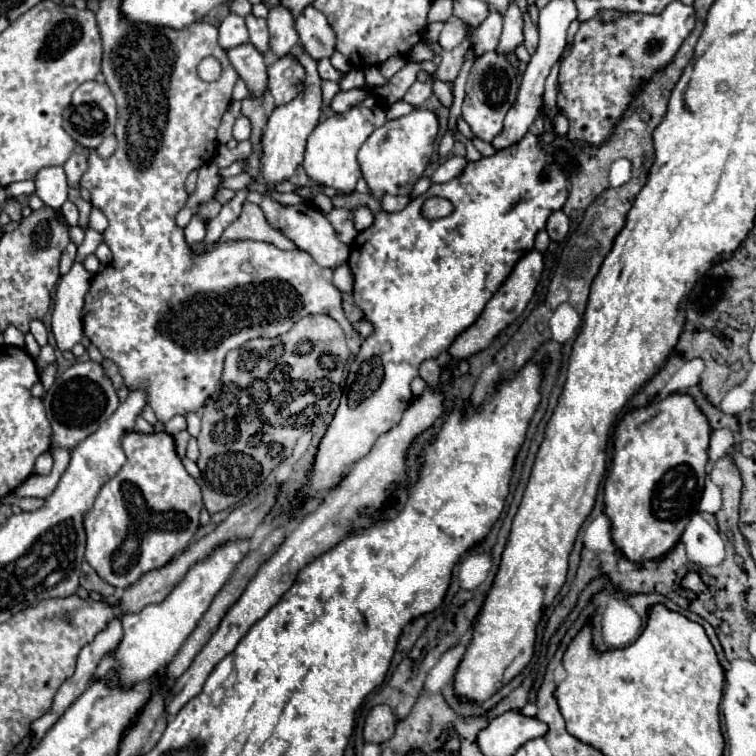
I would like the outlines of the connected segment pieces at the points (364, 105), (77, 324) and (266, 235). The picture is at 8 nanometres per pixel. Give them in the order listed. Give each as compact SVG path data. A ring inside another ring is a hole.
M368 95L364 101L354 105L350 111L332 115L326 121L318 123L312 135L308 137L308 147L306 147L306 157L304 157L304 169L306 173L326 185L334 187L338 191L350 193L356 187L356 181L362 177L360 165L356 161L356 153L360 145L368 139L368 135L386 123L386 101L380 95Z
M74 261L72 269L60 279L52 313L52 333L60 351L72 349L82 339L82 307L90 289L92 273Z
M244 203L240 217L222 233L222 237L218 241L230 243L230 241L242 241L242 239L266 241L284 251L296 249L296 245L288 237L284 237L280 231L276 231L268 225L262 209L254 203Z

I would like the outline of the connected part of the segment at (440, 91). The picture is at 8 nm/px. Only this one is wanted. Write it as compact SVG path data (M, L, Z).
M434 79L432 81L432 89L438 95L438 99L442 101L442 105L450 107L450 103L452 103L452 91L450 91L450 87L446 83L442 83L440 79Z

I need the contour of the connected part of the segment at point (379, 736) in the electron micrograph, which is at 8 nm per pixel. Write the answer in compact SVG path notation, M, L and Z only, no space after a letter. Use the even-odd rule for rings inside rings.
M376 705L364 723L364 741L366 743L382 743L394 735L396 717L388 705Z

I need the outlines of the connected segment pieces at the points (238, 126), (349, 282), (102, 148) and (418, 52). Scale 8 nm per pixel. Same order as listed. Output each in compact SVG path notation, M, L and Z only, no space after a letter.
M238 117L234 123L234 139L244 141L251 135L251 123L248 117Z
M340 269L338 271L338 289L342 293L350 293L352 291L352 285L354 285L354 277L352 277L350 269Z
M110 135L110 137L106 137L106 139L98 145L98 149L96 149L96 151L98 151L98 155L100 155L100 157L104 157L104 159L106 159L106 157L110 157L110 155L114 153L114 149L116 149L116 137L114 137L114 135Z
M420 42L414 46L414 49L410 52L410 60L412 62L421 62L425 60L432 60L435 53L429 49L424 43Z

